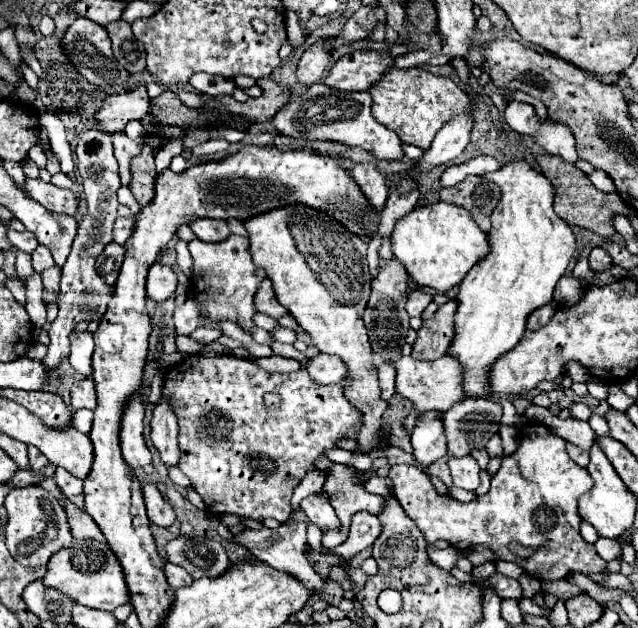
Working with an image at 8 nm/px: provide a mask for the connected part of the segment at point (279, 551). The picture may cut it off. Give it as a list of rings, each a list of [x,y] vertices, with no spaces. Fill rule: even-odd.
[[[299,506],[291,518],[287,522],[283,522],[279,528],[269,530],[269,528],[261,528],[261,530],[243,530],[239,536],[235,536],[235,542],[243,544],[245,548],[249,548],[261,562],[269,564],[271,568],[277,568],[285,574],[291,574],[293,578],[297,578],[299,582],[303,582],[309,590],[313,590],[315,596],[319,596],[323,592],[323,588],[327,586],[327,582],[311,568],[311,564],[307,562],[303,550],[305,550],[305,532],[307,532],[307,516],[303,512],[303,508]]]

